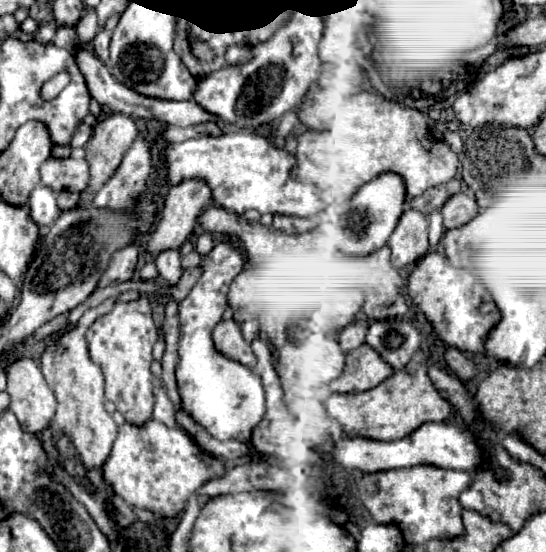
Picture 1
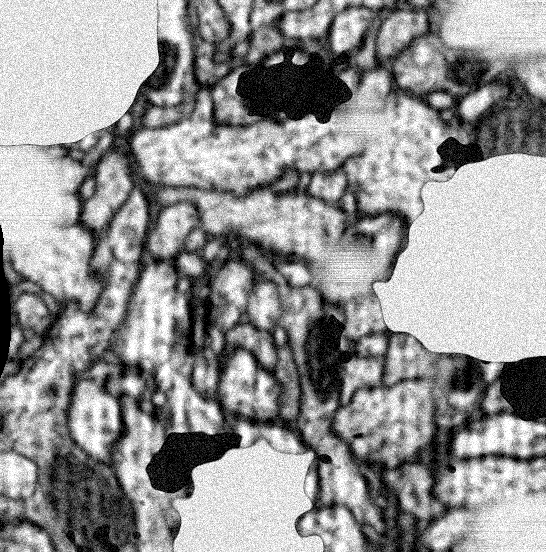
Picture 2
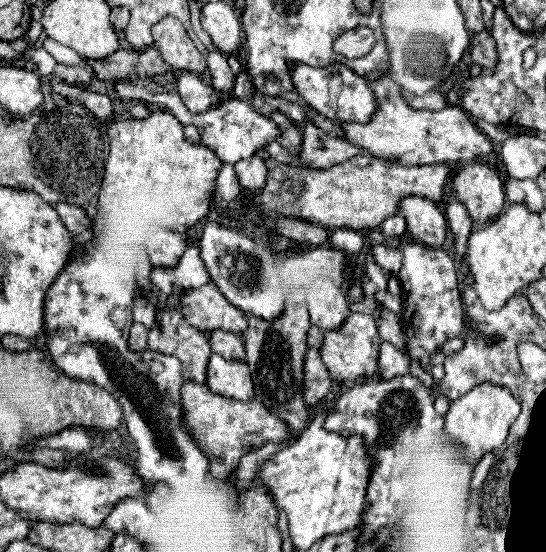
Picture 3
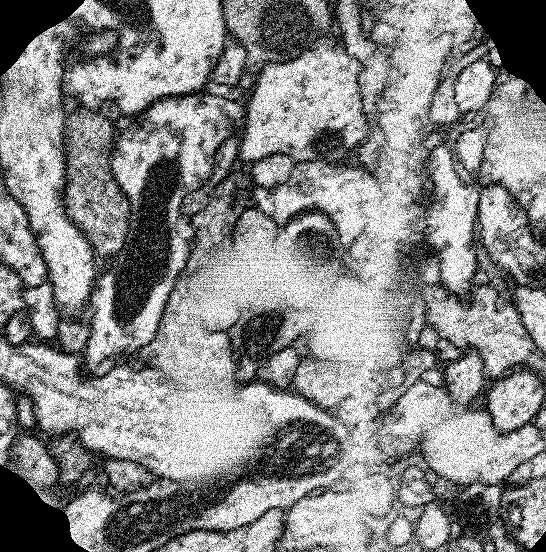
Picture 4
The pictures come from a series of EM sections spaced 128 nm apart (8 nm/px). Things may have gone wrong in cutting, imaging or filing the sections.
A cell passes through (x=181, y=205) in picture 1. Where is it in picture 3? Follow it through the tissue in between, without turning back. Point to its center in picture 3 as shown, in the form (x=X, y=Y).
(x=425, y=224)

